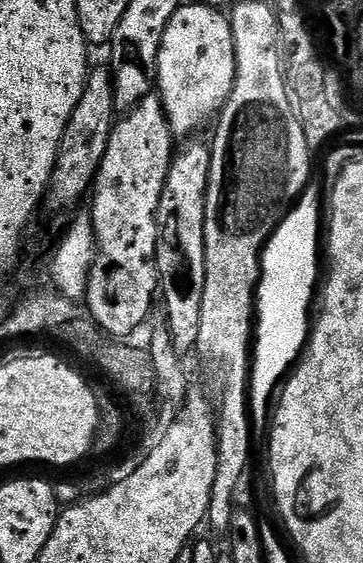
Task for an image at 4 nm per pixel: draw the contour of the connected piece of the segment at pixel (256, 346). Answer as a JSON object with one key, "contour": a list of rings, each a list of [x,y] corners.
{"contour":[[[310,187],[270,234],[270,240],[262,251],[262,267],[256,290],[256,340],[252,345],[252,376],[248,381],[248,397],[253,408],[254,405],[258,409],[271,408],[276,397],[276,386],[291,372],[305,349],[312,328],[310,300],[313,297],[315,300],[319,281],[318,193]]]}

